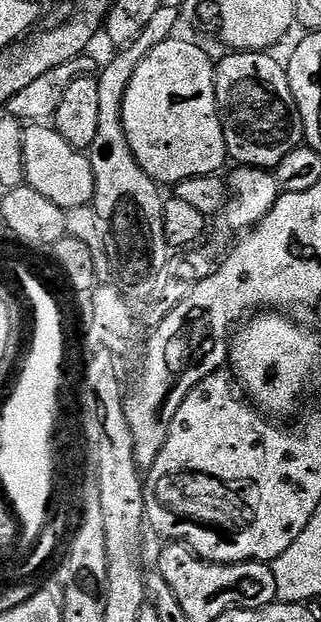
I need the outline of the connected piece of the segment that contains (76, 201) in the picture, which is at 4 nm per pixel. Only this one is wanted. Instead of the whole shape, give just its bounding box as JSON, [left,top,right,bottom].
[23,125,96,212]

